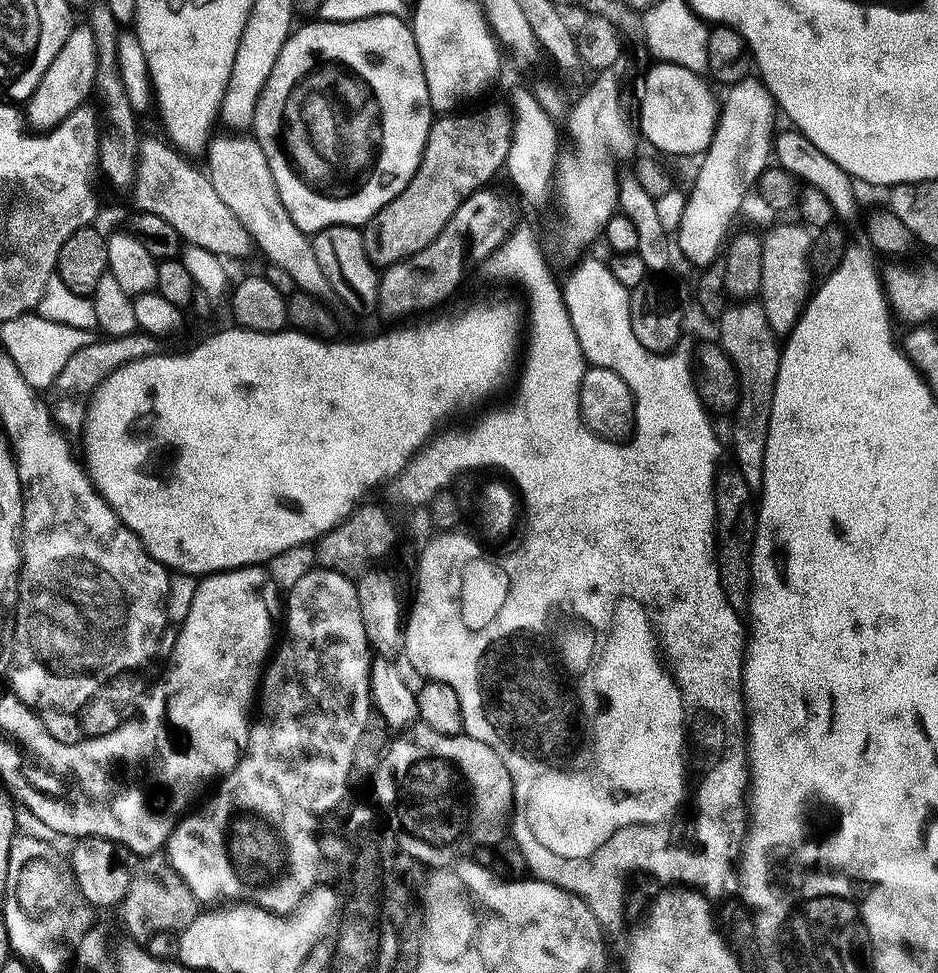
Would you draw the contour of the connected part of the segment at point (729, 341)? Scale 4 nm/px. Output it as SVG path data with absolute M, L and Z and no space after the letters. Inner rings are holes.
M760 302L733 303L726 308L724 316L718 321L718 327L720 327L718 343L732 359L732 365L736 367L740 394L740 404L736 407L734 419L731 421L733 422L732 448L736 451L737 460L735 463L748 485L753 490L760 490L764 486L766 446L772 417L772 403L778 386L782 344L771 328L770 321L766 318L766 310Z

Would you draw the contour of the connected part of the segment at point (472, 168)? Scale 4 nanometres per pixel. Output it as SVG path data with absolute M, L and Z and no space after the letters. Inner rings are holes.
M507 107L504 108L484 108L481 112L468 112L472 110L464 110L459 114L444 114L433 123L428 141L426 142L426 150L422 162L418 166L418 170L414 174L414 178L406 186L406 190L402 190L402 194L398 194L398 198L394 198L394 202L387 204L379 214L374 217L370 223L363 225L364 241L366 242L366 254L370 254L370 262L375 264L377 269L383 270L394 266L398 262L408 260L414 254L418 254L422 250L426 250L426 246L430 246L430 242L434 242L434 238L438 238L438 234L442 234L442 230L446 230L446 225L450 222L450 218L454 218L454 214L458 214L458 210L465 204L475 192L483 192L489 187L488 184L496 175L505 171L507 156L510 154L513 134L513 114Z

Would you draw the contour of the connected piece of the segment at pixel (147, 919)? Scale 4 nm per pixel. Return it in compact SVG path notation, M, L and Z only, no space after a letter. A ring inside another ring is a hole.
M160 858L149 859L145 864L148 865L141 872L139 869L133 875L130 894L126 894L122 905L122 918L127 930L140 942L160 933L183 933L201 916L202 905L171 864Z

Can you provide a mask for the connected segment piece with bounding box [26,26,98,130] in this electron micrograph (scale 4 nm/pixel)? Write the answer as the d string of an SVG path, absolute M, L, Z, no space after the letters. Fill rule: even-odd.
M73 27L70 38L66 38L66 46L58 53L58 58L46 70L38 90L26 104L26 120L33 129L51 130L57 128L70 114L85 107L96 90L98 74L98 49L91 27Z

